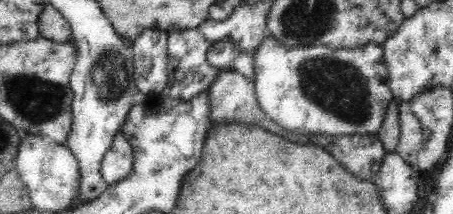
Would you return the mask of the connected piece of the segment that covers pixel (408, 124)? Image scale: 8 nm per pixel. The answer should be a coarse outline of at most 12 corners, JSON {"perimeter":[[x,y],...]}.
{"perimeter":[[408,102],[400,104],[395,152],[415,166],[423,143],[421,124]]}

